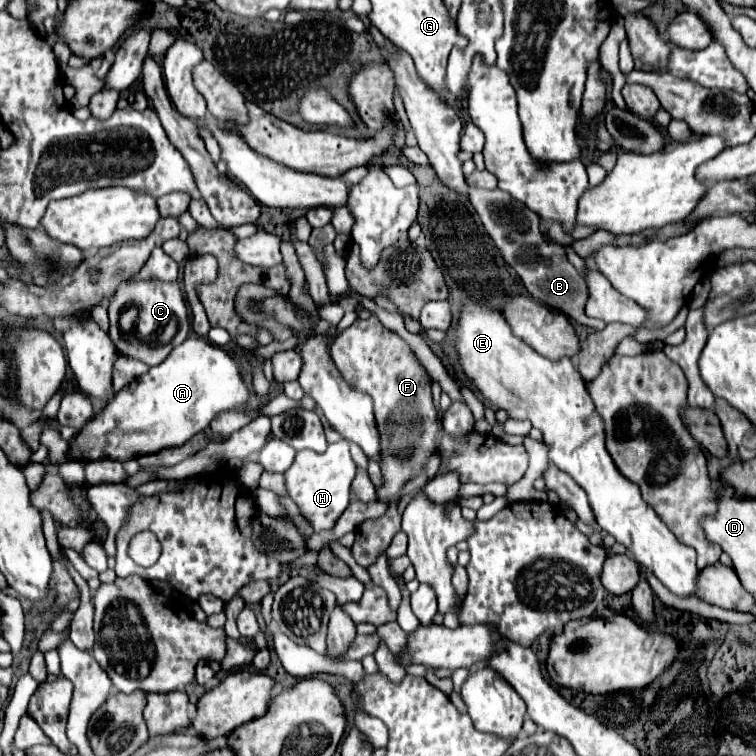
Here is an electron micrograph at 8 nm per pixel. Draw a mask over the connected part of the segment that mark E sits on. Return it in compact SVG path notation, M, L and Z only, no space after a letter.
M466 305L460 315L458 331L456 331L456 351L460 355L460 363L464 369L464 375L470 379L474 389L482 395L482 399L488 405L494 405L498 409L504 409L510 413L514 419L528 419L532 421L532 427L540 429L544 433L544 443L550 445L550 461L560 467L564 473L568 473L588 495L590 507L596 515L598 525L614 535L618 543L622 543L628 551L632 551L634 559L650 569L672 593L680 597L690 597L692 591L696 589L696 551L692 547L682 545L674 533L666 527L666 523L656 515L656 511L642 499L640 487L636 483L630 483L620 471L616 469L608 449L606 449L606 435L604 435L604 421L598 415L584 379L576 371L574 363L570 359L562 359L558 363L548 361L546 357L538 355L530 345L526 345L522 339L518 339L506 319L492 307L482 307L482 305Z

